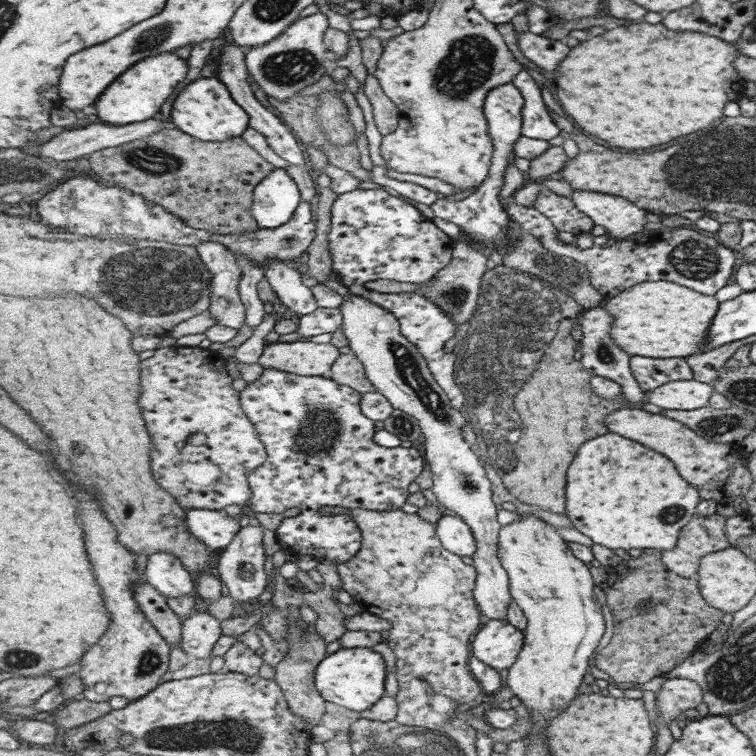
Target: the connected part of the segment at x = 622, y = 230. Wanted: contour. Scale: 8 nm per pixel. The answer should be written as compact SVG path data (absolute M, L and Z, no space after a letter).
M575 191L571 198L581 212L588 214L593 219L596 226L607 228L610 243L644 234L645 226L649 224L649 218L647 218L649 211L644 207L637 206L627 198L611 194L593 193L592 191Z

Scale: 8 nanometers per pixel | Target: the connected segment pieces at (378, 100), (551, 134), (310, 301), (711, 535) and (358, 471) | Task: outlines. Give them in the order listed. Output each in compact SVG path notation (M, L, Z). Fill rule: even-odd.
M374 73L366 77L364 94L372 104L374 122L381 136L391 135L397 130L399 118L403 114L395 101L383 90L381 81Z
M521 71L513 84L519 88L524 95L524 124L522 126L523 135L528 138L549 141L557 136L561 136L561 128L555 124L551 118L547 104L543 100L542 86L539 86L535 78L529 72Z
M268 260L266 276L289 313L299 313L303 316L315 312L320 307L311 287L303 284L303 275L290 264Z
M719 511L707 517L697 513L683 528L677 546L663 551L662 557L673 572L693 579L699 572L701 557L729 546L725 540L725 518L719 516Z
M265 368L257 380L247 383L245 388L240 392L242 406L252 419L257 427L257 435L261 441L265 443L267 449L267 462L259 469L249 474L249 485L252 486L253 496L249 502L250 508L255 513L273 513L276 515L283 515L285 520L281 522L281 526L275 530L279 544L283 549L291 552L294 555L308 554L321 561L335 561L336 563L350 562L360 552L364 546L363 531L357 525L356 519L349 514L333 514L321 515L319 510L321 506L341 506L343 508L369 509L378 511L399 510L407 504L409 498L409 486L419 478L419 474L425 470L425 462L427 459L421 456L421 452L415 448L402 444L397 448L385 448L379 446L375 442L375 433L377 424L371 418L367 418L361 410L362 394L350 386L343 386L336 380L333 380L329 375L325 377L299 376L298 374L291 374L283 370L273 370L273 368Z

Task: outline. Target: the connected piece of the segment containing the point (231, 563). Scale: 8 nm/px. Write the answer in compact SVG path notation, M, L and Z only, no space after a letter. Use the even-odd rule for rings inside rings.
M263 525L243 527L233 539L231 545L221 550L221 558L218 558L216 567L217 576L226 584L227 594L229 594L238 606L250 609L251 602L267 588L267 572L265 572L265 546L263 546Z

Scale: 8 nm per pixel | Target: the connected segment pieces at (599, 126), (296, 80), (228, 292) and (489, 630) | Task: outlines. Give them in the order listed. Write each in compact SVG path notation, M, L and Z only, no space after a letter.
M633 24L633 26L621 26L621 28L615 28L613 34L611 30L593 38L593 40L587 40L587 42L581 42L579 46L573 48L571 56L567 56L567 60L561 62L561 70L555 73L555 84L557 90L557 97L565 102L559 102L563 105L563 108L569 112L569 119L571 116L575 118L575 122L585 128L587 132L591 134L597 134L601 140L607 140L611 146L619 146L619 148L633 148L633 150L639 150L639 148L653 148L653 146L661 146L661 144L667 144L675 138L681 138L681 136L687 136L687 134L693 134L695 130L701 130L701 128L707 128L713 120L721 118L721 110L727 102L733 102L735 98L742 96L741 90L745 81L735 74L735 69L731 62L737 58L737 50L733 48L733 44L723 42L715 36L707 36L707 34L701 34L701 32L673 32L669 30L667 26L663 24Z
M317 13L300 17L275 41L263 46L248 49L246 62L250 70L251 79L268 95L289 102L301 90L319 82L325 74L325 54L328 46L325 44L325 33L328 32L329 20L327 14Z
M205 241L196 246L198 254L201 256L205 265L213 273L212 280L212 305L209 311L213 313L213 317L217 319L217 324L225 325L233 328L243 328L245 320L247 320L247 307L241 298L239 283L243 278L243 270L238 263L237 255L229 245L221 244L217 241Z
M486 620L477 634L476 642L473 642L473 656L480 658L488 666L497 671L509 670L516 664L520 652L524 649L526 642L525 632L519 631L511 622Z

